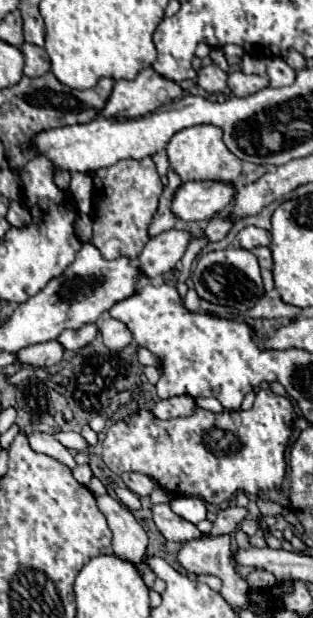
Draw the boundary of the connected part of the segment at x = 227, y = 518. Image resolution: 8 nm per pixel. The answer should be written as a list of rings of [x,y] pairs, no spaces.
[[[227,507],[227,509],[221,509],[217,513],[217,519],[215,519],[215,525],[211,529],[211,535],[217,535],[217,531],[223,533],[233,533],[241,521],[247,517],[247,507]]]

